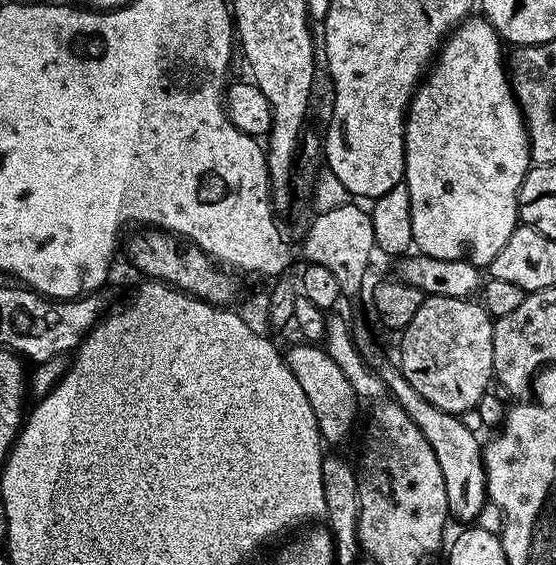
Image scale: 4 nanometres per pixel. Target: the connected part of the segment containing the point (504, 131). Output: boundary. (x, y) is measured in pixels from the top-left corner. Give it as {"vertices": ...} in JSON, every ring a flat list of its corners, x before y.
{"vertices":[[475,16,464,21,463,24,453,30,450,37,443,42,433,64,430,66,429,72,424,76,419,88,416,89,415,96,411,99,411,105,407,108,407,126,405,127,405,184,409,191,409,203,411,204,414,248,425,257,432,257,433,259,461,259,462,261,472,261,473,264,480,267,487,267,490,266,493,259,497,259,497,251,501,251,501,247,505,247,509,235,513,235,513,231,517,227,517,222,519,221,519,188,525,179,527,170,532,168,533,162,531,160,531,144,527,138,527,125,523,122,523,111,519,108,519,103,515,99,515,92,511,90,509,69,505,64,505,53,503,57,503,48,505,48,504,42,501,40,501,35,496,31,494,25,489,24,482,16]]}

